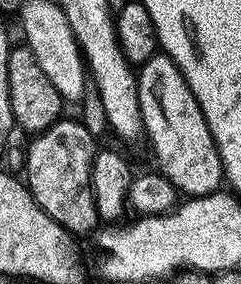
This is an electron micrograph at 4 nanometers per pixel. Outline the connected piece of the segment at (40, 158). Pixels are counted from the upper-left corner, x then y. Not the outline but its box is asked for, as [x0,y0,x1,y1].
[22,119,98,234]

